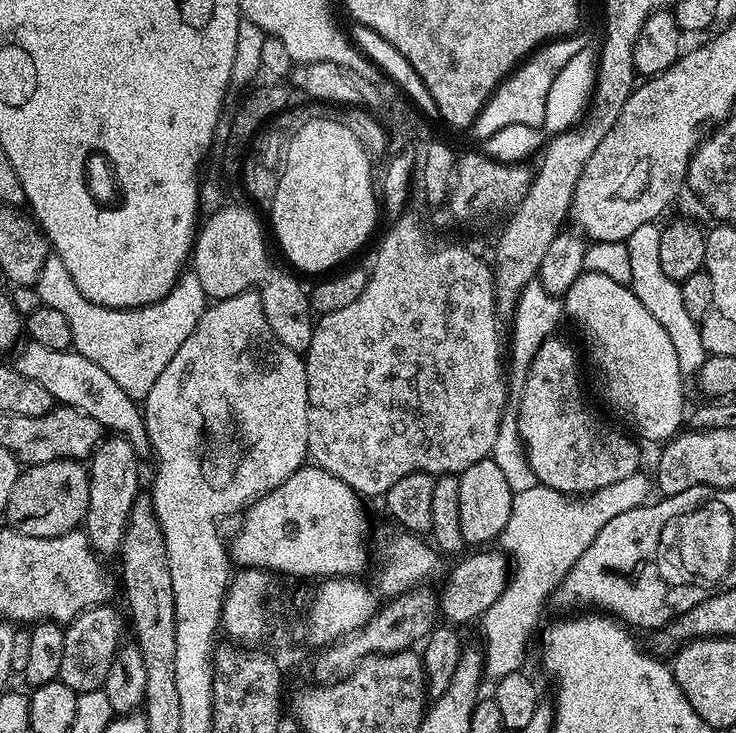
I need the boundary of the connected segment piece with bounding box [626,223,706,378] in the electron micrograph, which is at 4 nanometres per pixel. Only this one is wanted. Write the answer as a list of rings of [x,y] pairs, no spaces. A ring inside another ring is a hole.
[[[659,223],[638,226],[634,234],[626,241],[630,250],[630,285],[632,293],[654,314],[658,326],[670,334],[670,343],[674,345],[674,351],[678,353],[678,366],[680,374],[685,378],[695,377],[706,359],[704,343],[700,337],[700,324],[694,318],[690,318],[690,313],[686,311],[686,306],[682,299],[680,284],[672,281],[661,269],[661,259],[658,258],[659,238],[661,233]]]

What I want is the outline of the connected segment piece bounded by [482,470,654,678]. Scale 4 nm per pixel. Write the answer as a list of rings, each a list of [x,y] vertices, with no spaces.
[[[637,470],[634,474],[630,474],[630,478],[622,478],[622,482],[602,486],[602,490],[589,492],[579,498],[548,488],[539,482],[532,489],[512,493],[510,522],[506,522],[503,532],[498,537],[498,544],[510,557],[514,567],[508,577],[506,590],[502,590],[498,602],[494,602],[494,606],[490,606],[490,610],[486,610],[482,617],[482,625],[484,624],[482,655],[485,677],[499,678],[511,672],[521,671],[520,663],[524,660],[528,639],[531,638],[532,631],[540,620],[540,611],[543,610],[544,604],[546,608],[552,593],[562,582],[562,578],[570,574],[574,562],[582,558],[586,546],[590,546],[590,542],[598,538],[598,530],[602,530],[602,526],[606,526],[606,522],[612,521],[618,514],[626,514],[626,510],[634,510],[638,506],[649,503],[651,496],[648,495],[651,494],[652,488],[654,492],[654,484],[649,473],[647,476],[644,470]]]

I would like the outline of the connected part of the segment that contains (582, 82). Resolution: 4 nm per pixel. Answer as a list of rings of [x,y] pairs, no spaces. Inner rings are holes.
[[[593,47],[581,50],[573,56],[562,71],[556,75],[548,93],[545,129],[543,127],[532,128],[524,124],[513,124],[501,128],[499,132],[495,132],[482,142],[483,153],[502,164],[523,163],[530,159],[528,157],[532,154],[537,155],[543,149],[546,142],[545,131],[548,130],[551,135],[556,135],[560,132],[567,132],[573,125],[579,123],[591,101],[596,85],[597,63],[598,56]]]

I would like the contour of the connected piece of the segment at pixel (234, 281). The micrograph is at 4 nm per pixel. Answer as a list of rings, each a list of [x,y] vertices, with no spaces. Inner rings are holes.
[[[225,203],[207,217],[205,224],[203,221],[199,225],[190,257],[191,271],[195,272],[207,299],[212,302],[258,286],[270,330],[274,330],[278,342],[282,342],[282,346],[290,346],[290,350],[295,352],[307,353],[314,327],[314,309],[309,293],[306,288],[304,292],[295,275],[287,276],[284,272],[271,272],[268,269],[268,248],[260,233],[260,220],[251,212],[253,209],[248,208]]]

